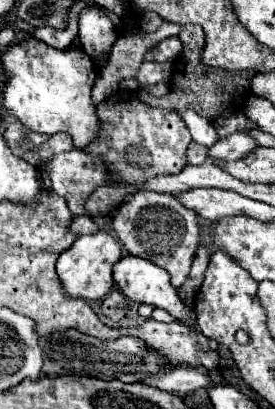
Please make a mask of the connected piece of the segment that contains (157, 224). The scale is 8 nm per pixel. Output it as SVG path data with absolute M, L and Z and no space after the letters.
M138 191L118 207L116 215L112 217L112 227L130 255L148 259L154 265L166 269L172 277L172 287L178 289L188 279L198 247L200 225L196 211L186 209L176 195Z

